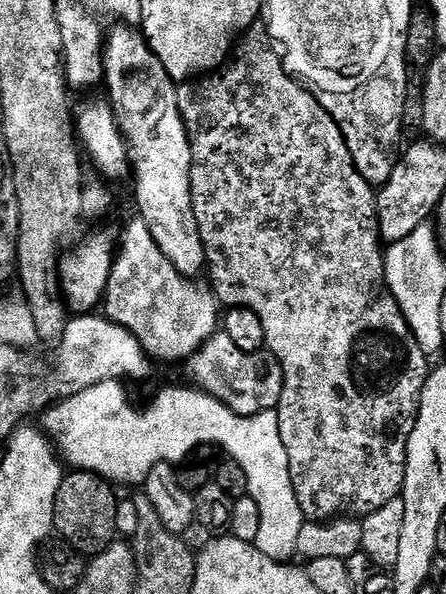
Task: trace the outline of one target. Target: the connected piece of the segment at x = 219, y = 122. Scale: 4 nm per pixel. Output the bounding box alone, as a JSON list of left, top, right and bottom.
[176,24,430,521]

